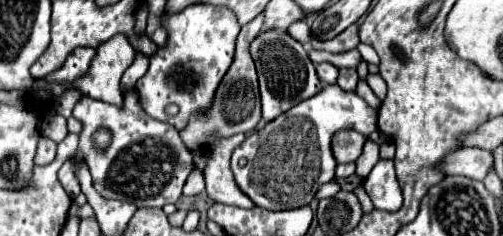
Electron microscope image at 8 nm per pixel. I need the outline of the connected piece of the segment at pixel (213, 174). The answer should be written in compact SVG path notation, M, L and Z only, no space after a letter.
M242 133L228 139L212 139L208 145L210 159L204 171L204 179L206 179L206 193L212 201L250 209L254 207L254 203L238 189L230 169L230 155L242 141L244 141Z

